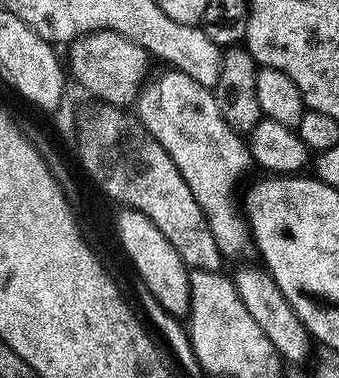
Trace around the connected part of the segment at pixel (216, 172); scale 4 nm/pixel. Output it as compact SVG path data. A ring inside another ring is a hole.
M174 68L164 69L160 78L152 77L139 91L137 107L138 125L142 126L148 134L169 152L173 164L177 164L177 172L185 176L185 184L189 184L189 192L193 192L193 200L201 204L201 212L205 212L205 220L209 224L209 232L213 234L213 240L217 244L224 259L243 258L247 253L252 253L251 228L247 224L244 211L235 203L231 195L231 189L247 174L247 169L252 169L251 151L248 143L241 139L240 131L235 130L225 120L218 97L213 93L212 87L197 84L193 76Z

